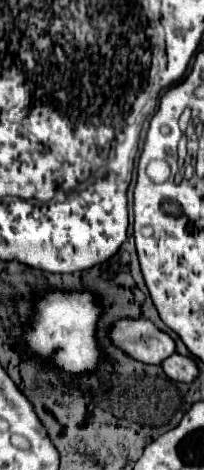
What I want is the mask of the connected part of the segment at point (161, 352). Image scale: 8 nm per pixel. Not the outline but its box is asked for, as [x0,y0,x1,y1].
[108,318,176,364]

